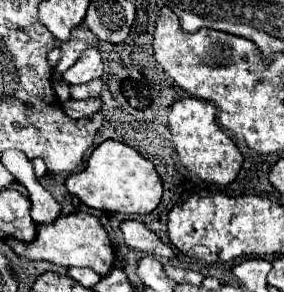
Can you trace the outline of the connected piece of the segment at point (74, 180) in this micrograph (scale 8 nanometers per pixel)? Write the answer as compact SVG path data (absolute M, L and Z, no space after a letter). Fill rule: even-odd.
M117 140L101 142L89 156L87 168L65 178L65 188L89 208L123 214L149 214L157 208L163 196L163 184L155 166L135 148Z

